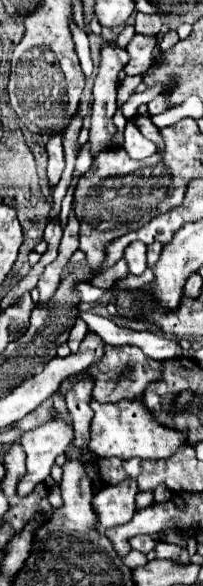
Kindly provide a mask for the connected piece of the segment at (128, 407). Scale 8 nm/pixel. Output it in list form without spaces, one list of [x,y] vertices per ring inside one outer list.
[[[122,399],[118,403],[98,403],[94,401],[94,419],[92,419],[92,441],[90,451],[96,457],[120,457],[120,459],[168,459],[184,443],[186,433],[170,429],[158,423],[142,401]]]

